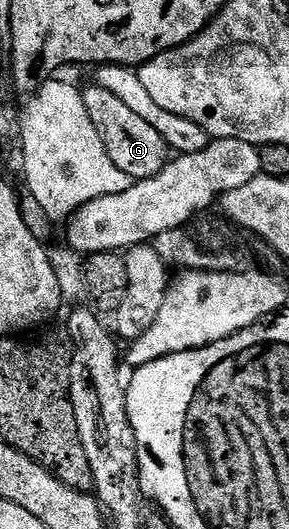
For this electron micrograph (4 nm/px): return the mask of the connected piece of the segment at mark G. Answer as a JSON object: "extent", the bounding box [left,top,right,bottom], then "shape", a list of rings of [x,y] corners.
{"extent":[81,84,169,182],"shape":[[[88,84],[87,87],[82,87],[81,93],[85,112],[89,114],[89,120],[93,122],[93,128],[101,138],[101,144],[109,160],[113,160],[113,164],[117,164],[117,168],[121,168],[125,176],[136,182],[157,176],[157,172],[161,172],[169,161],[169,148],[161,132],[157,132],[153,124],[145,124],[145,120],[141,120],[137,112],[133,112],[121,100],[117,100],[113,92],[105,92],[100,86]]]}

